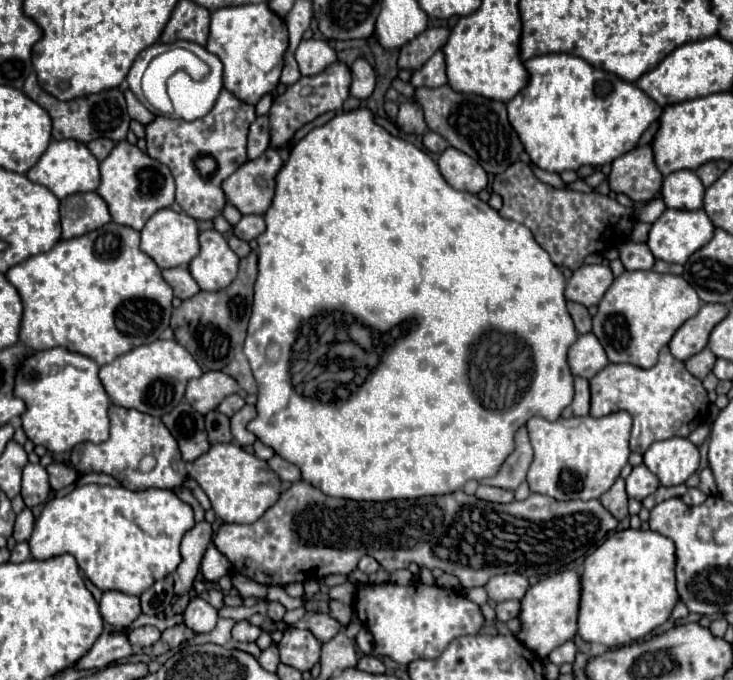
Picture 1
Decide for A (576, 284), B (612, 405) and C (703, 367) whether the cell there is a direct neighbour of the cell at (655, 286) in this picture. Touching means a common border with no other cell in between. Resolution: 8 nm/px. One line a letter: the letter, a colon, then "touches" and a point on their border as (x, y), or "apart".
A: touches (605, 291)
B: touches (640, 366)
C: apart

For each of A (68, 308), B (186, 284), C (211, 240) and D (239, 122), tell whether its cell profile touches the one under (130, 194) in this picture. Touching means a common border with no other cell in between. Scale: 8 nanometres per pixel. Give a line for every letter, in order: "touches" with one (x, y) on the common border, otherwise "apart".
A: touches (125, 225)
B: apart
C: apart
D: touches (167, 168)

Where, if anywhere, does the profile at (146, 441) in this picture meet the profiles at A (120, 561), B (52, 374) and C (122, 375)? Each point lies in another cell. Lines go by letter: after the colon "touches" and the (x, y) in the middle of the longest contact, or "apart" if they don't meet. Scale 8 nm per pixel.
A: touches (144, 488)
B: touches (94, 442)
C: touches (136, 410)

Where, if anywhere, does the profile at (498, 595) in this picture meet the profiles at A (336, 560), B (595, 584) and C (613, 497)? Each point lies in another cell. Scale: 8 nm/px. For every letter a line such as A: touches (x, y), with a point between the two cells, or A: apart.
A: touches (508, 572)
B: apart
C: apart

